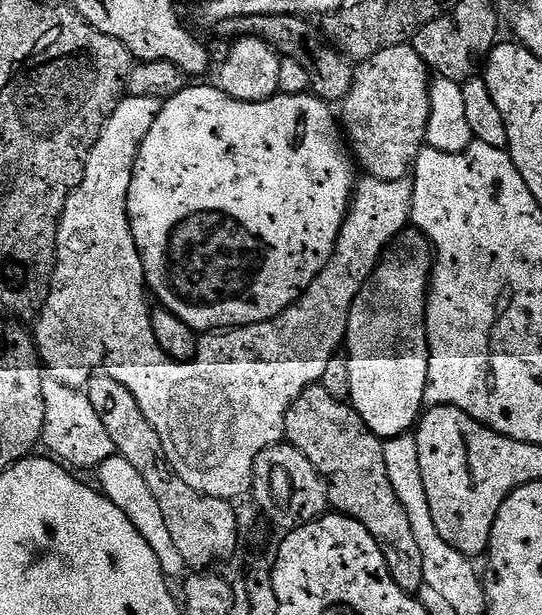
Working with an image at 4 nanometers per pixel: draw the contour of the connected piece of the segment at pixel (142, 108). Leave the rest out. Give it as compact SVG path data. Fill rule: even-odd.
M125 95L116 106L116 110L112 110L108 122L104 122L104 126L100 130L100 138L91 150L86 163L86 177L83 178L80 186L68 198L68 202L62 211L62 221L58 223L58 258L54 266L54 279L50 282L48 298L36 317L32 335L38 349L38 358L42 361L45 371L53 379L75 390L85 389L98 373L120 382L120 386L124 386L128 390L128 394L132 394L132 398L136 398L136 402L140 406L144 418L148 418L152 430L156 430L156 434L160 434L164 454L176 475L192 490L196 490L200 494L238 502L238 499L245 492L247 495L254 487L254 463L260 454L260 450L268 450L268 446L283 443L286 435L286 415L292 406L292 402L296 402L296 398L300 398L300 394L304 394L304 390L308 390L313 384L321 382L324 378L324 369L328 367L328 362L343 347L352 302L358 297L360 290L371 283L374 272L378 268L378 263L382 261L382 253L397 240L400 233L407 231L408 225L411 223L410 211L412 210L414 185L406 178L400 181L380 181L367 175L365 178L359 179L355 183L354 195L350 201L350 208L346 211L344 226L340 230L340 238L336 242L332 258L328 262L328 266L324 266L321 274L306 287L306 291L302 293L299 300L294 301L286 311L279 316L275 316L273 320L265 320L259 324L245 324L243 328L232 328L226 331L211 330L199 335L198 353L194 355L194 359L173 360L168 358L168 354L164 354L164 350L160 350L160 346L156 342L156 334L152 334L152 322L150 321L152 308L151 305L146 305L148 289L145 285L144 262L140 258L136 238L132 238L132 226L128 218L128 190L132 186L134 163L138 157L140 146L144 142L144 138L148 138L148 130L152 130L152 122L156 122L162 106L163 101L156 98L136 98L135 96Z

